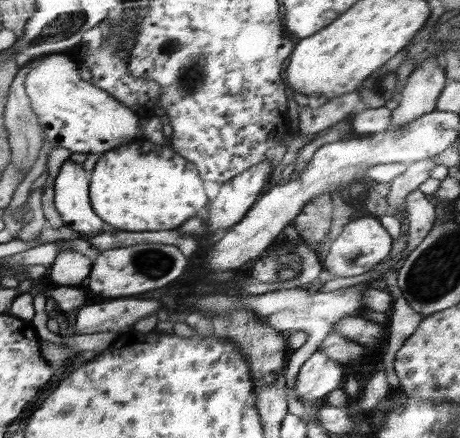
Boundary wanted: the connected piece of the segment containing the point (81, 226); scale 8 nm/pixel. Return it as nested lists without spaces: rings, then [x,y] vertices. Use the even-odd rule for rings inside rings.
[[[70,158],[62,163],[59,173],[54,181],[54,206],[60,213],[60,223],[74,232],[83,234],[85,238],[94,237],[103,232],[104,222],[98,218],[92,210],[91,200],[89,197],[89,173],[84,170],[80,163],[72,161]]]

